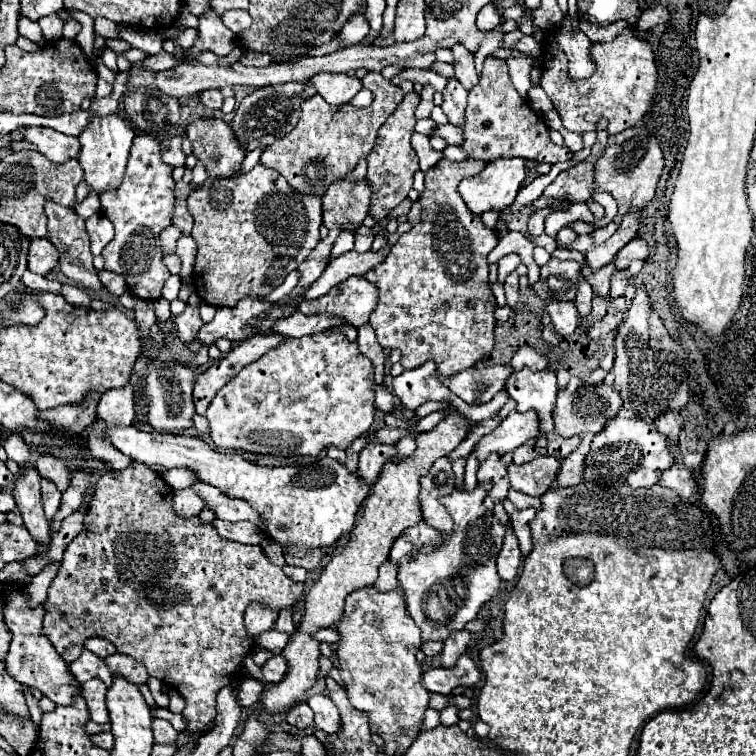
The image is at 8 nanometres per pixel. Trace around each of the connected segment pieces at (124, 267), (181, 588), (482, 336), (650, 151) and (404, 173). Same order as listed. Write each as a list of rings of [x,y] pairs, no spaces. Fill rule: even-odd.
[[[139,132],[133,138],[123,182],[119,188],[111,188],[99,196],[101,214],[115,226],[115,238],[105,246],[101,254],[105,260],[105,270],[121,274],[127,282],[127,288],[141,300],[157,300],[165,280],[171,276],[161,260],[163,252],[159,244],[159,234],[171,224],[173,216],[175,182],[171,178],[171,170],[171,166],[161,162],[157,138]]]
[[[133,462],[129,468],[119,470],[119,472],[107,472],[99,478],[97,486],[95,486],[95,496],[89,504],[87,516],[85,516],[85,528],[81,530],[81,534],[67,546],[63,562],[61,562],[61,570],[57,574],[57,578],[53,580],[53,584],[49,586],[49,596],[43,604],[45,608],[45,618],[43,618],[43,630],[41,634],[45,634],[49,638],[49,642],[55,646],[55,650],[63,656],[63,660],[67,664],[71,664],[83,650],[83,642],[91,636],[99,636],[99,638],[107,638],[111,640],[117,650],[125,656],[131,656],[135,660],[139,660],[141,664],[145,664],[149,676],[159,678],[163,684],[167,684],[169,688],[177,690],[185,700],[187,700],[187,708],[183,710],[183,718],[189,724],[187,732],[203,732],[209,722],[215,720],[215,698],[217,692],[223,686],[231,686],[239,682],[239,672],[243,670],[243,658],[253,654],[253,641],[246,633],[244,625],[244,614],[247,606],[251,602],[265,602],[269,604],[269,608],[285,608],[285,606],[295,606],[297,600],[303,594],[303,584],[301,582],[293,582],[291,578],[287,578],[283,574],[283,570],[279,566],[275,566],[261,550],[261,546],[251,546],[251,544],[241,544],[241,542],[233,542],[227,540],[223,536],[217,534],[215,526],[211,522],[203,522],[199,516],[195,518],[181,518],[175,514],[173,510],[173,490],[171,486],[159,476],[155,474],[149,466]]]
[[[441,160],[437,166],[427,170],[425,174],[425,192],[419,198],[423,206],[421,222],[415,224],[407,234],[401,234],[397,244],[391,248],[389,256],[383,264],[367,270],[367,282],[375,284],[381,292],[377,312],[371,314],[369,324],[373,326],[377,340],[383,348],[401,350],[401,364],[405,370],[417,368],[427,360],[437,364],[437,370],[443,376],[453,376],[465,368],[475,366],[483,360],[493,348],[493,328],[495,328],[495,298],[489,290],[489,270],[487,270],[487,254],[497,246],[499,238],[491,228],[485,228],[481,218],[473,214],[463,198],[457,194],[457,184],[463,178],[475,176],[485,168],[481,160],[465,160],[465,162],[449,162]]]
[[[639,126],[627,128],[621,134],[609,136],[607,144],[609,146],[605,148],[605,154],[597,160],[597,166],[595,166],[595,184],[597,184],[599,192],[609,192],[611,196],[617,196],[619,212],[617,212],[617,224],[609,224],[609,226],[593,232],[593,238],[597,242],[603,242],[605,238],[609,238],[619,228],[619,222],[623,220],[623,216],[629,210],[641,210],[649,204],[649,200],[655,194],[659,176],[663,172],[661,146],[659,146],[657,138],[653,134],[649,134],[645,128],[639,128]]]
[[[409,92],[405,94],[403,102],[397,106],[397,110],[387,118],[387,122],[377,130],[377,142],[367,156],[367,180],[373,186],[373,206],[371,216],[375,220],[383,220],[401,200],[407,198],[407,192],[413,186],[413,174],[419,170],[417,152],[411,146],[411,136],[415,132],[415,108],[419,104],[419,94]]]

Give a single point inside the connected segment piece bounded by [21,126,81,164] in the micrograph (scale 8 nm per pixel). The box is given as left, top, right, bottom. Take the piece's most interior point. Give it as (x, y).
(58, 147)

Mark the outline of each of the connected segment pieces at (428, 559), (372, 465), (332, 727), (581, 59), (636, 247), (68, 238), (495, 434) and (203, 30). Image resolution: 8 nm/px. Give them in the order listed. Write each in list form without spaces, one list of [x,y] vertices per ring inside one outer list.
[[[491,482],[477,484],[471,492],[461,484],[449,496],[443,496],[441,504],[453,518],[451,534],[445,534],[441,544],[433,546],[431,552],[415,552],[411,558],[407,556],[399,562],[399,588],[405,592],[407,610],[421,628],[423,642],[445,640],[451,632],[461,630],[503,584],[501,578],[497,578],[495,560],[507,528],[483,504],[489,490]]]
[[[367,444],[359,454],[359,476],[363,482],[373,484],[383,468],[383,464],[395,456],[397,450],[393,444]]]
[[[321,694],[313,696],[309,700],[309,706],[315,712],[315,722],[313,726],[303,729],[302,734],[314,735],[317,730],[323,730],[325,734],[337,734],[341,730],[339,710],[327,696],[321,696]]]
[[[565,16],[565,20],[563,20],[563,28],[557,34],[557,42],[569,58],[569,76],[573,80],[585,78],[587,74],[593,72],[593,62],[589,60],[591,40],[583,32],[579,32],[571,26],[569,16]]]
[[[635,238],[627,246],[623,246],[623,250],[619,250],[613,264],[617,266],[617,270],[621,270],[621,268],[627,268],[633,260],[647,260],[647,256],[649,256],[647,242],[643,238]]]
[[[49,202],[49,206],[45,206],[45,214],[49,218],[49,240],[53,242],[53,246],[59,250],[59,266],[61,272],[73,280],[79,282],[79,286],[83,288],[91,288],[91,290],[105,290],[103,284],[97,278],[97,270],[93,266],[93,254],[89,248],[89,236],[85,230],[85,220],[75,214],[71,208],[63,208],[55,202]]]
[[[535,410],[525,414],[511,412],[491,434],[481,438],[473,450],[479,462],[483,462],[491,452],[511,452],[523,442],[537,438],[539,434],[539,416]]]
[[[209,8],[209,12],[199,16],[197,32],[199,38],[191,48],[191,58],[197,58],[201,52],[213,52],[215,56],[229,56],[231,50],[235,48],[237,36],[223,26],[221,18],[213,8]]]

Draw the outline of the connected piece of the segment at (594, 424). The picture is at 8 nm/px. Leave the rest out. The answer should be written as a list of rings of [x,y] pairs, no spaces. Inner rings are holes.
[[[597,382],[597,384],[579,384],[575,390],[571,388],[563,388],[557,392],[557,404],[553,410],[553,422],[555,428],[553,432],[565,438],[571,436],[585,436],[585,434],[599,434],[609,420],[613,420],[617,416],[617,412],[623,406],[623,398],[621,394],[609,384],[605,382]]]

